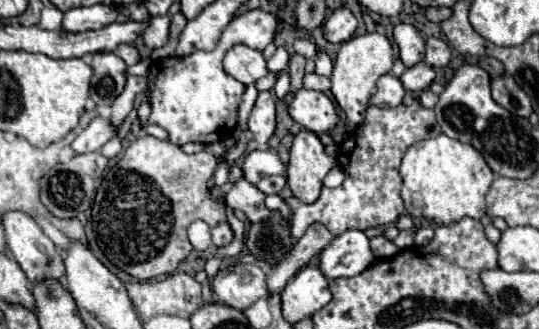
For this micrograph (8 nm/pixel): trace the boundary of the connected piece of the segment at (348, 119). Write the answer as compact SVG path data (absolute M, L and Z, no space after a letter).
M376 32L374 34L364 34L364 36L356 36L356 38L350 38L350 40L340 44L338 56L334 60L334 72L330 76L330 80L332 80L330 92L336 100L336 104L344 110L346 132L354 132L362 124L364 112L368 108L368 100L376 92L376 80L382 74L390 72L392 62L394 62L392 44L382 34L376 34Z

